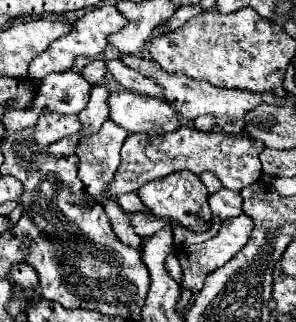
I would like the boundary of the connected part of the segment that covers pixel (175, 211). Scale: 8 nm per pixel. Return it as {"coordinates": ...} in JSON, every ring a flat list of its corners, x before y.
{"coordinates":[[180,170,174,174,168,174,160,180,148,182,144,184,138,192,140,200,144,202,144,206,160,218,170,218,180,222,184,228,192,230,192,232,206,232,206,228,196,228,196,212,200,212,200,216,204,216,204,220,212,220,212,210,208,206,208,190,206,186,200,182,200,178,188,170]]}

